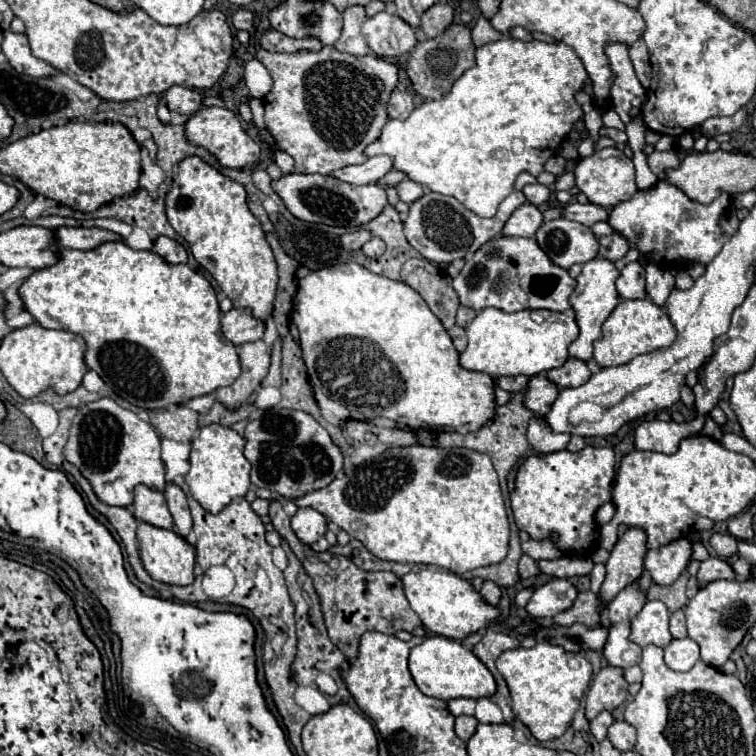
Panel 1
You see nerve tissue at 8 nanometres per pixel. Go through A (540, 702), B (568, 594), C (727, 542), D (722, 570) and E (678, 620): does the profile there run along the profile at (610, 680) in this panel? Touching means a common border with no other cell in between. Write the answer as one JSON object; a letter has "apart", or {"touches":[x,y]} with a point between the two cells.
{"A":{"touches":[589,686]},"B":"apart","C":"apart","D":"apart","E":"apart"}

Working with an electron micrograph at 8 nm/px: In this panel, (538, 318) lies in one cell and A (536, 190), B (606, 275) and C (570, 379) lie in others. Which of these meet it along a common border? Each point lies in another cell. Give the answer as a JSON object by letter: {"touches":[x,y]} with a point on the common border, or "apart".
{"A":"apart","B":{"touches":[576,336]},"C":{"touches":[558,366]}}

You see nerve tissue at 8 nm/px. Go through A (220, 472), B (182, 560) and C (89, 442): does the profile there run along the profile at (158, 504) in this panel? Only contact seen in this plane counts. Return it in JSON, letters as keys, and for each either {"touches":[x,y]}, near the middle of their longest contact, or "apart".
{"A":"apart","B":{"touches":[155,525]},"C":{"touches":[147,486]}}

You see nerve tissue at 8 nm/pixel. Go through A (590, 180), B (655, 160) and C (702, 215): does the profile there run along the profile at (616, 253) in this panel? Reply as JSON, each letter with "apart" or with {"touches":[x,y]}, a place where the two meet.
{"A":"apart","B":"apart","C":{"touches":[624,237]}}

